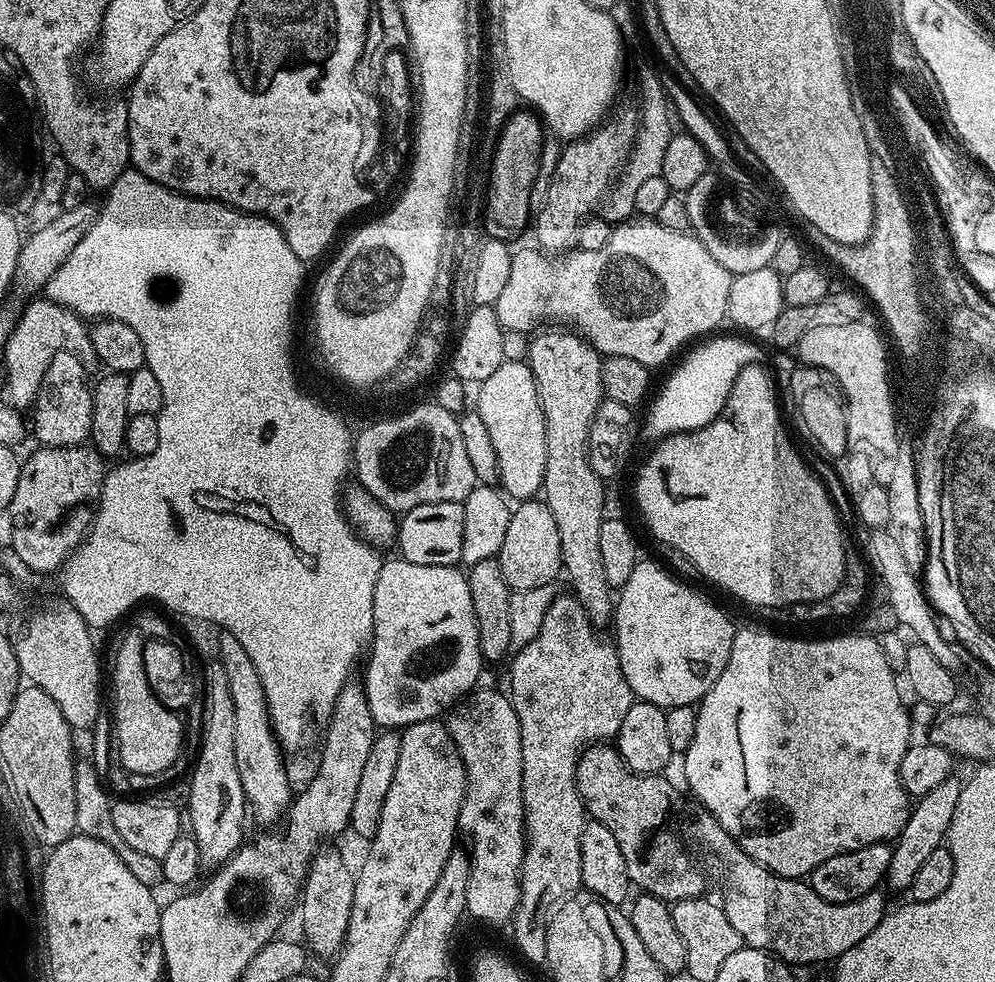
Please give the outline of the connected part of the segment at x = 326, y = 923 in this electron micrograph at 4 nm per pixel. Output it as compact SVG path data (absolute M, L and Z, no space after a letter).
M328 847L317 848L316 853L312 856L312 863L308 865L308 877L304 879L298 912L300 908L300 928L304 931L303 939L306 941L307 947L313 953L316 951L320 956L332 958L339 953L346 938L346 930L350 926L356 872L348 869L348 864L338 849Z

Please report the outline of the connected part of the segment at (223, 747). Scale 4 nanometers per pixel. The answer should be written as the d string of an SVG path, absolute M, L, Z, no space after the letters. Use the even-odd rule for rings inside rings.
M218 662L212 664L208 668L208 681L205 682L204 688L202 684L202 692L204 690L204 713L200 716L200 724L204 727L204 733L200 736L200 757L196 760L196 769L192 772L192 785L188 788L188 812L186 808L186 820L192 823L190 828L190 835L198 842L198 850L200 851L200 859L205 865L212 864L211 866L219 866L224 861L229 860L234 853L239 850L241 844L245 843L246 835L244 836L244 812L246 816L246 797L242 790L242 778L238 774L238 766L234 758L234 698L230 698L230 690L226 686L226 674L222 670L222 666Z

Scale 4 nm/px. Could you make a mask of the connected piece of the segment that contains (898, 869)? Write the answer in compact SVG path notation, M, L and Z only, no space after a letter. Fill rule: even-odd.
M955 775L948 776L946 782L938 782L925 796L919 797L911 805L906 826L902 826L900 835L892 844L892 857L888 867L886 884L892 888L911 889L915 875L923 866L925 859L933 850L938 850L945 843L950 822L954 818L954 806L958 806L958 794L962 787Z

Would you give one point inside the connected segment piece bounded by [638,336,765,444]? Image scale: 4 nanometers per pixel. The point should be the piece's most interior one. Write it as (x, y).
(694, 394)

